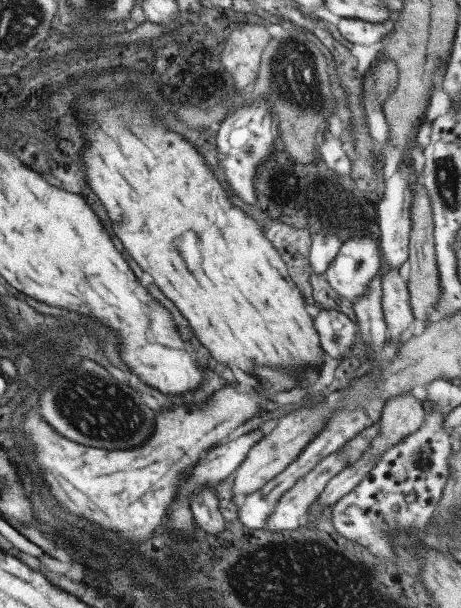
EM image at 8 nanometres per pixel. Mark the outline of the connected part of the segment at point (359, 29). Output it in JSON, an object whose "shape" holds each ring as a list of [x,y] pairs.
{"shape":[[[340,18],[336,30],[340,36],[344,36],[350,44],[360,44],[360,46],[370,46],[380,42],[386,34],[392,32],[396,20],[386,20],[386,26],[376,26],[358,18]]]}

